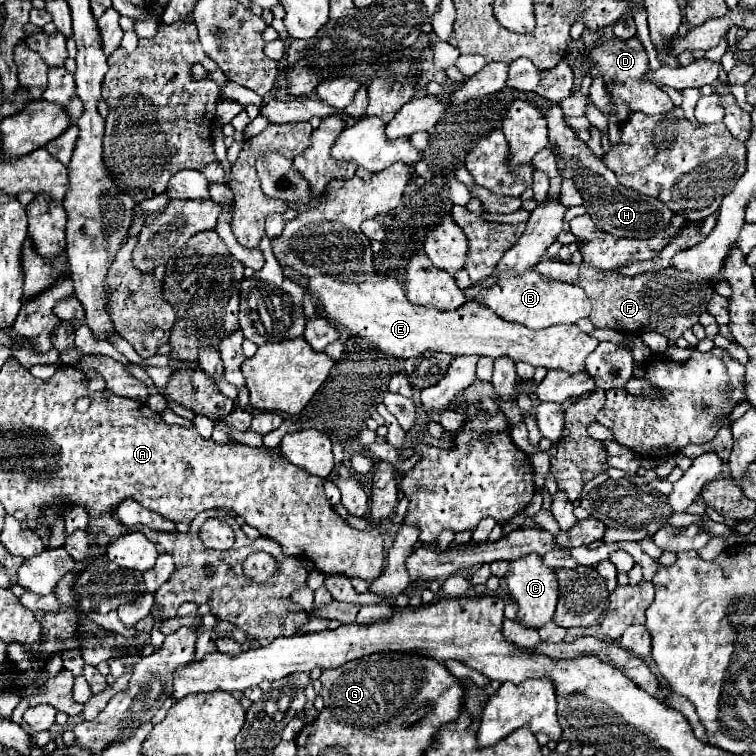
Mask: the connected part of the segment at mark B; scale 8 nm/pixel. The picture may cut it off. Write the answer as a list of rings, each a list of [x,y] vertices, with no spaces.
[[[527,269],[527,273],[499,273],[491,287],[481,289],[481,303],[493,309],[501,319],[521,323],[529,329],[547,329],[557,323],[577,323],[579,319],[589,317],[591,311],[591,303],[581,287],[553,281],[535,269]]]

